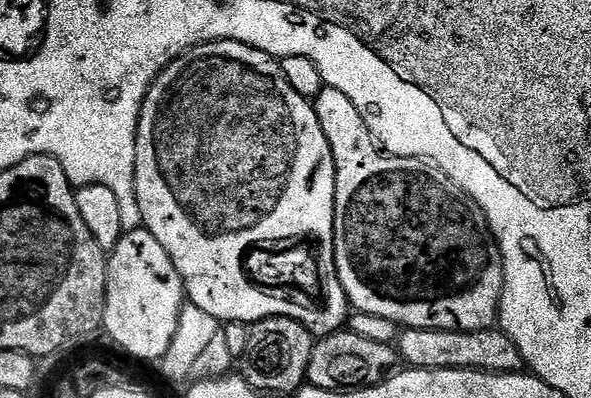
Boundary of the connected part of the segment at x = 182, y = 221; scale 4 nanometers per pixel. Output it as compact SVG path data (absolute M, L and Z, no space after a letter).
M204 42L201 46L194 46L187 53L182 54L177 60L170 62L167 67L159 74L159 79L152 84L151 90L147 93L147 98L143 102L143 107L139 113L139 127L137 128L137 164L135 165L135 195L137 196L137 204L141 208L141 216L143 217L143 226L157 240L157 244L161 244L161 248L165 248L165 252L169 252L169 260L173 260L173 264L177 268L177 272L183 281L183 288L186 297L189 299L190 305L201 308L201 312L209 312L209 316L219 319L220 323L226 324L229 322L241 322L250 324L260 322L266 318L278 317L279 310L277 306L288 306L288 311L294 312L296 315L304 316L303 314L327 314L334 308L335 302L328 298L329 292L327 286L331 281L328 269L327 272L323 266L323 248L327 238L323 235L323 230L319 226L287 226L284 230L278 230L277 227L271 226L271 185L274 184L275 178L271 174L287 174L287 186L291 190L287 190L280 196L279 202L283 206L311 206L319 198L319 193L322 192L323 186L319 183L319 174L315 170L334 171L335 161L333 160L333 152L329 148L329 140L325 140L325 132L321 128L321 124L317 120L317 112L314 105L308 99L302 98L297 92L293 92L293 88L289 88L289 80L285 80L285 72L282 65L270 54L261 52L252 46L246 46L240 42Z

